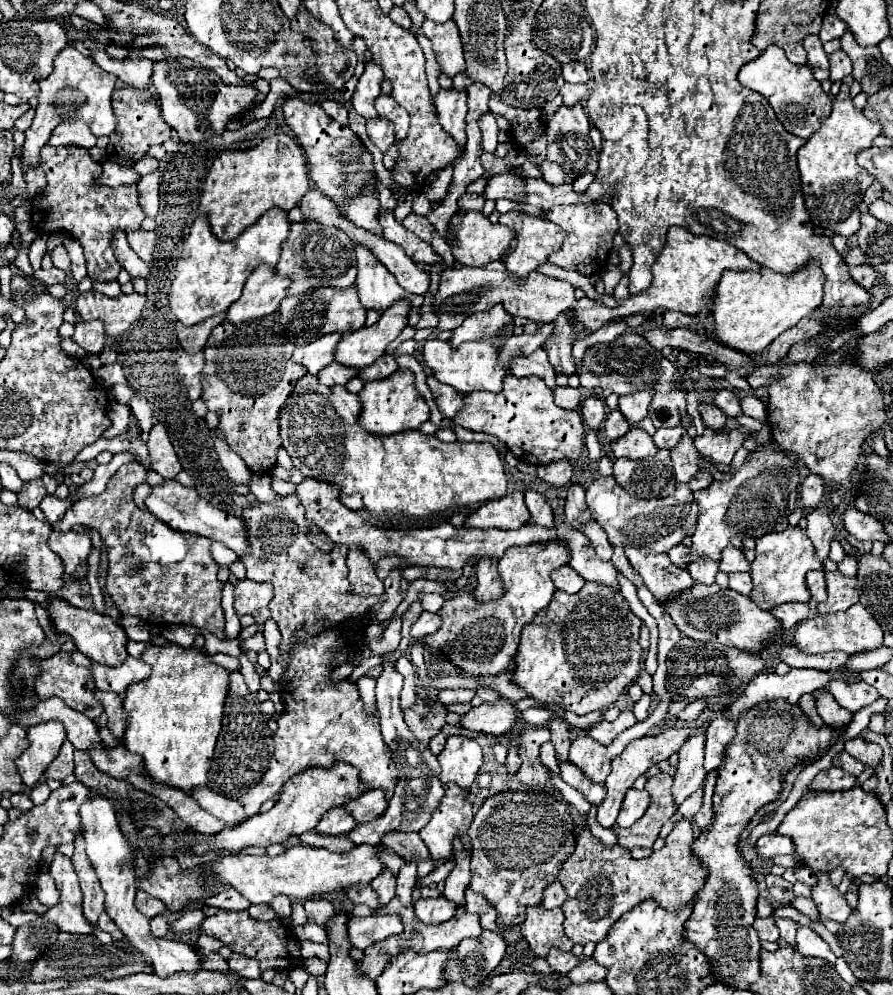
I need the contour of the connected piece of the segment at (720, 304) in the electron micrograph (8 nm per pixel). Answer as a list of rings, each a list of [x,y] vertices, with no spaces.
[[[817,262],[805,266],[805,270],[797,270],[797,274],[777,274],[767,268],[759,272],[723,272],[717,284],[717,302],[713,306],[719,342],[749,356],[767,350],[781,332],[793,328],[801,318],[821,306],[823,284],[825,276]]]

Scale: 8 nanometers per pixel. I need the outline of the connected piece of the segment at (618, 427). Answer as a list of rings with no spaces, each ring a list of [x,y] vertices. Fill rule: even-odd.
[[[619,410],[609,412],[609,416],[607,416],[607,420],[605,420],[605,434],[607,434],[609,440],[621,438],[623,434],[629,432],[629,428],[631,428],[631,426],[629,426],[627,418],[625,418]]]

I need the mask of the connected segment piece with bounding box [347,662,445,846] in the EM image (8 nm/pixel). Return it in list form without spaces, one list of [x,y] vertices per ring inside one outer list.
[[[383,662],[383,674],[377,678],[377,712],[381,714],[383,740],[393,752],[393,762],[397,762],[397,770],[401,772],[401,778],[399,778],[399,782],[395,786],[395,794],[389,800],[389,808],[383,814],[383,818],[375,820],[375,822],[357,824],[347,834],[355,844],[379,846],[381,838],[391,830],[419,832],[429,822],[435,806],[439,804],[439,800],[441,800],[441,796],[445,792],[443,782],[439,780],[437,756],[433,756],[425,744],[417,742],[417,738],[413,738],[411,730],[403,722],[403,710],[399,708],[401,688],[403,688],[403,676],[395,670],[395,666],[391,662]]]

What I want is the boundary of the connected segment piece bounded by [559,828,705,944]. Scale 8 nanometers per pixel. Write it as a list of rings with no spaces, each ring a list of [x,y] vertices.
[[[585,828],[577,836],[575,852],[559,872],[559,882],[567,892],[567,900],[561,906],[565,914],[565,934],[575,944],[601,942],[623,912],[647,898],[657,900],[665,910],[677,910],[697,894],[703,880],[705,870],[701,870],[701,862],[693,858],[691,844],[683,840],[681,850],[659,850],[649,858],[635,860],[629,850],[603,846],[601,840],[595,838],[589,828]]]

